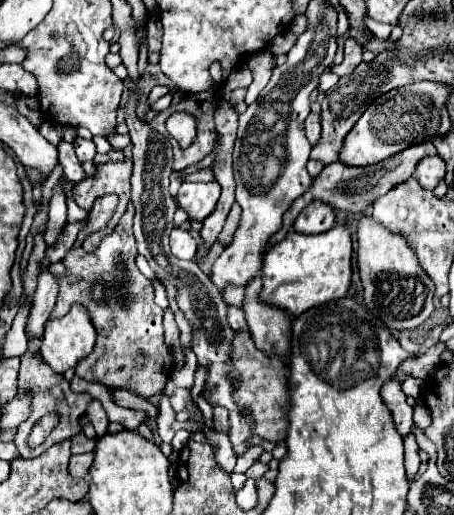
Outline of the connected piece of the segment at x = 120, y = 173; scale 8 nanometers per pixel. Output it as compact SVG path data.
M131 160L97 166L95 176L83 178L73 186L73 200L87 212L93 208L97 198L107 194L117 194L119 202L127 204L131 198L131 168Z

